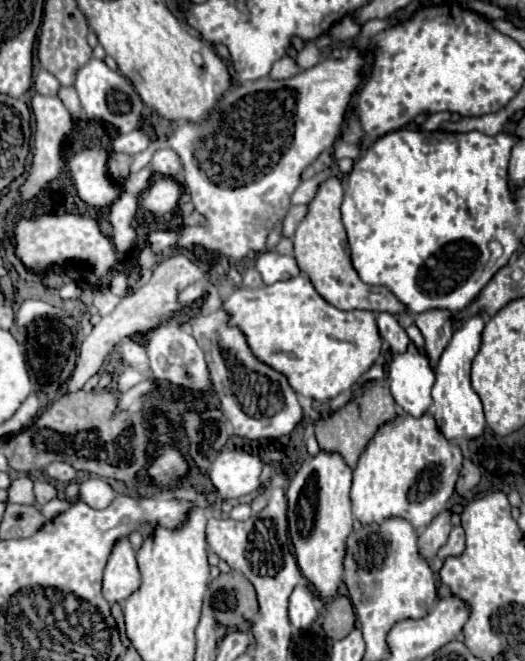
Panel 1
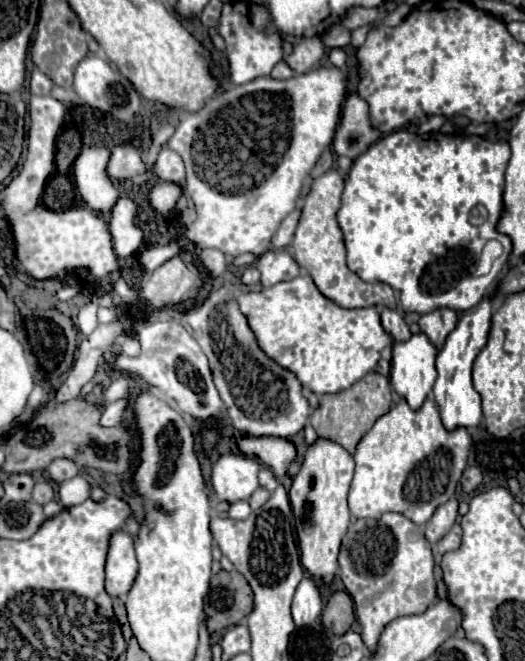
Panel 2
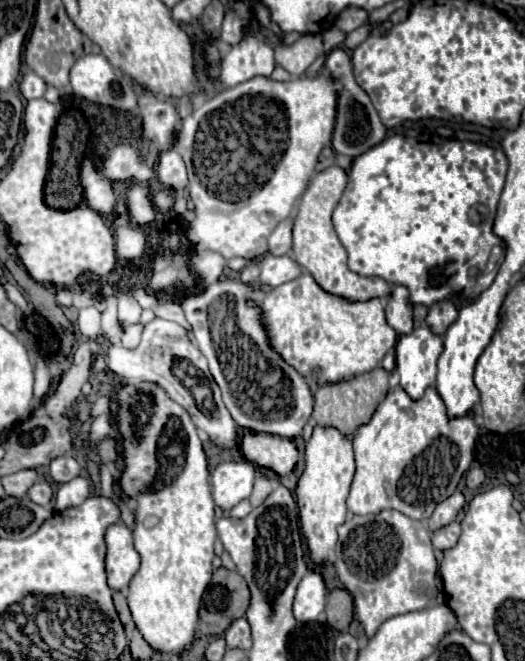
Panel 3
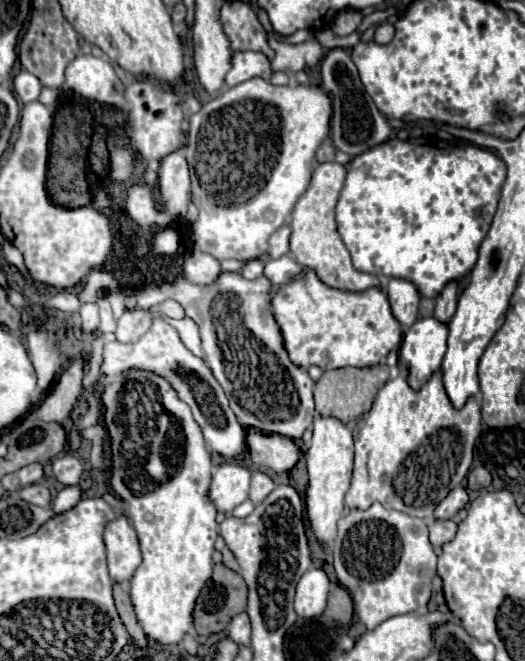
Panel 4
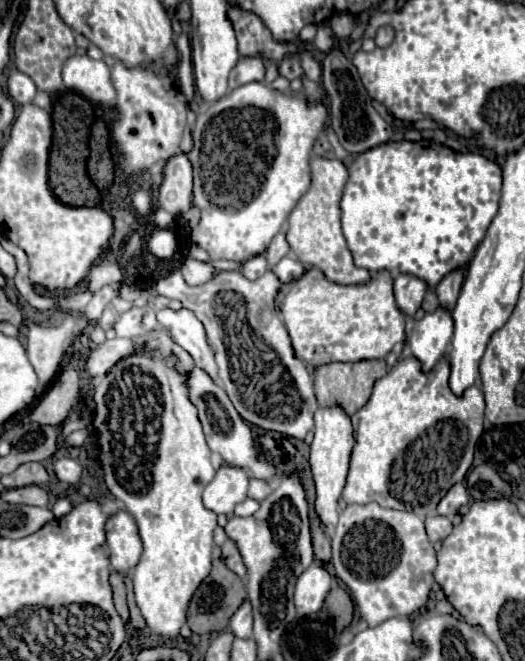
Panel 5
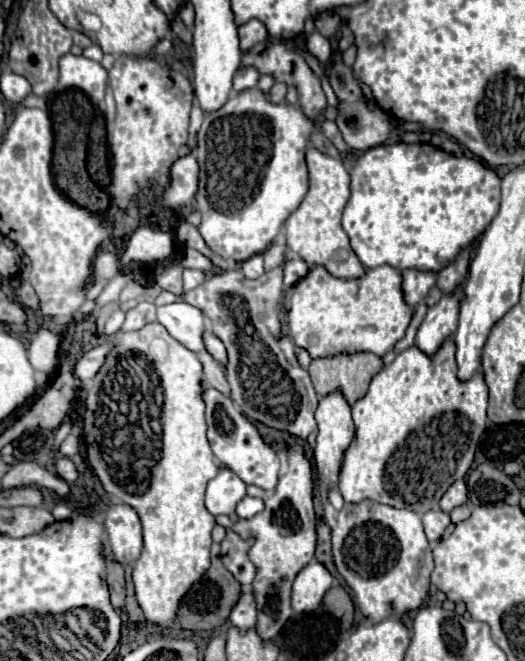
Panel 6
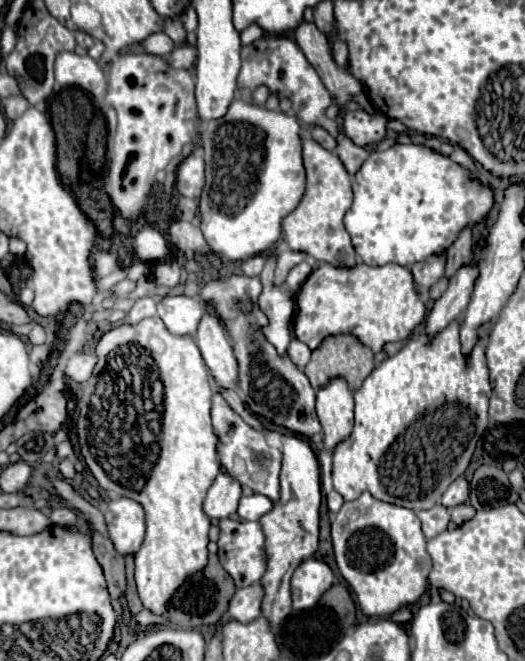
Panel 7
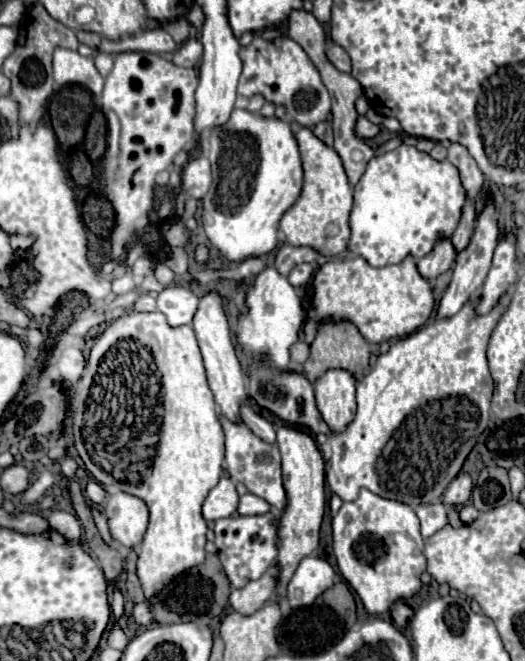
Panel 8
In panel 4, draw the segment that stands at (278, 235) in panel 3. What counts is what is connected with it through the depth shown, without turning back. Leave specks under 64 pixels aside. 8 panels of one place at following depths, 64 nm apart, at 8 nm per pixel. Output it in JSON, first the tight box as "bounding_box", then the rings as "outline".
{"bounding_box":[268,226,290,260],"outline":[[[282,226],[280,230],[276,230],[272,236],[270,236],[270,248],[268,248],[268,258],[276,260],[280,256],[286,256],[290,252],[290,244],[288,244],[288,236],[290,236],[290,228],[288,226]]]}

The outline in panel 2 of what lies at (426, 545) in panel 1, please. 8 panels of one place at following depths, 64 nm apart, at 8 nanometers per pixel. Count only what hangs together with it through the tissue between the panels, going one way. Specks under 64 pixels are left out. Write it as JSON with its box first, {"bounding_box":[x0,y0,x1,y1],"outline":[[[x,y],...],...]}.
{"bounding_box":[424,498,458,544],"outline":[[[450,498],[448,502],[440,504],[440,508],[436,508],[434,516],[432,516],[430,522],[426,524],[426,530],[424,530],[426,538],[428,538],[432,544],[436,544],[436,542],[452,528],[456,516],[458,516],[458,500],[456,500],[456,498]]]}

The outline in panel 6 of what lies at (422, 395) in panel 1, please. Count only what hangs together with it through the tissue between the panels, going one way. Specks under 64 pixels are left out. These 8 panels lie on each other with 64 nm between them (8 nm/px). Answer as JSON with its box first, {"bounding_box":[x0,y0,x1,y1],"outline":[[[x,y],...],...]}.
{"bounding_box":[416,292,460,354],"outline":[[[456,292],[456,296],[442,296],[438,304],[428,308],[416,334],[416,346],[422,352],[434,354],[440,344],[456,332],[456,308],[460,308],[460,292]]]}

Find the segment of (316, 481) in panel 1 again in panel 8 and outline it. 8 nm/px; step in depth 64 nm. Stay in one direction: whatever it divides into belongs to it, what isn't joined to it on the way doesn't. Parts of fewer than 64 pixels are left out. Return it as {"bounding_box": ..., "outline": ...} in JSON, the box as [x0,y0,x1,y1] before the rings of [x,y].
{"bounding_box":[314,368,356,430],"outline":[[[342,368],[326,370],[314,384],[316,406],[332,430],[344,430],[356,414],[356,378]]]}

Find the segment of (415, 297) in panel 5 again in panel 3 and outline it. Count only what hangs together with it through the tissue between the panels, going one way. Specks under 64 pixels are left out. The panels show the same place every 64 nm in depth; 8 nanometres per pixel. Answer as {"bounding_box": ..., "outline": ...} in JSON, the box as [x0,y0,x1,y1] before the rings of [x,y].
{"bounding_box":[386,284,414,334],"outline":[[[394,284],[390,296],[386,298],[386,318],[388,318],[388,324],[398,334],[412,332],[412,328],[414,328],[412,310],[414,310],[414,306],[408,300],[408,288]]]}

